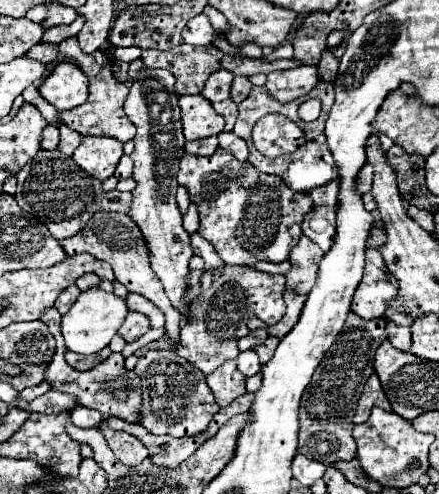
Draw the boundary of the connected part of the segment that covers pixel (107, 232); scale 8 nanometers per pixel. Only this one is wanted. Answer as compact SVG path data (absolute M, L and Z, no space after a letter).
M97 211L89 223L73 237L61 241L61 247L67 255L77 255L77 253L89 253L95 259L107 261L113 271L115 271L115 279L125 285L131 293L139 293L143 297L147 297L149 301L153 301L165 315L167 323L167 337L171 339L171 343L177 343L179 339L179 329L181 329L181 313L173 309L173 305L169 303L161 281L157 279L157 275L153 273L151 265L149 265L149 251L145 247L145 239L141 237L141 231L135 227L135 223L131 221L129 215L125 213L111 213L111 211Z

